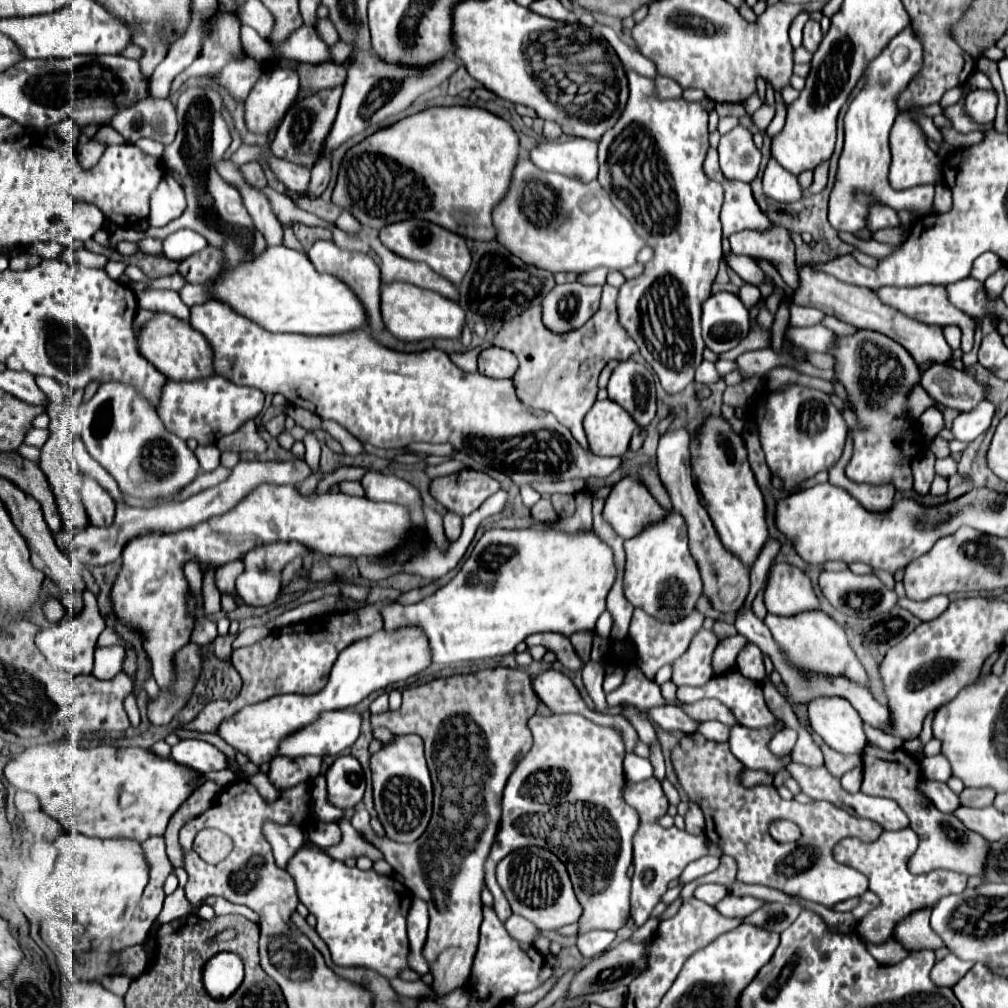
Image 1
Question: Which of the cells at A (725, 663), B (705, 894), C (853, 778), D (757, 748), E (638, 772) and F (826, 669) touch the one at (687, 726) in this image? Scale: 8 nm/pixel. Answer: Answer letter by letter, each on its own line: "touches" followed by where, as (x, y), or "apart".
A: apart
B: apart
C: apart
D: apart
E: apart
F: apart

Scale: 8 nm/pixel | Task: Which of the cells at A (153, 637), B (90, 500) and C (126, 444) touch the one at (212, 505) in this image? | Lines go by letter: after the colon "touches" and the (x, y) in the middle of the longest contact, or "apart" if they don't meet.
A: touches (209, 517)
B: touches (109, 495)
C: touches (103, 467)

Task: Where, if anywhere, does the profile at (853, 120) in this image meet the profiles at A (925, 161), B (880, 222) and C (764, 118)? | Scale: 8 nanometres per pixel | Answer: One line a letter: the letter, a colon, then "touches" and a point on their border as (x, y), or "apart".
A: touches (889, 164)
B: touches (877, 202)
C: apart

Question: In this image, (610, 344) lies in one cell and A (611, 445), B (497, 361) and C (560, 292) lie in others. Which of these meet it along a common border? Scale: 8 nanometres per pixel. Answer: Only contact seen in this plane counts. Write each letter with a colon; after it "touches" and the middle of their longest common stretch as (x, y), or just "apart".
A: touches (584, 428)
B: touches (511, 352)
C: touches (573, 329)

